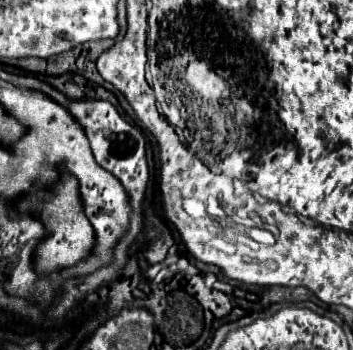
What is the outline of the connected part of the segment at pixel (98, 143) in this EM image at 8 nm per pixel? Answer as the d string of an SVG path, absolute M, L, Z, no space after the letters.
M66 99L62 105L68 105L70 113L76 115L76 119L84 125L96 161L122 181L136 211L144 209L146 191L148 191L148 183L150 183L150 171L148 171L148 159L146 159L146 139L144 139L142 129L128 123L110 101Z

